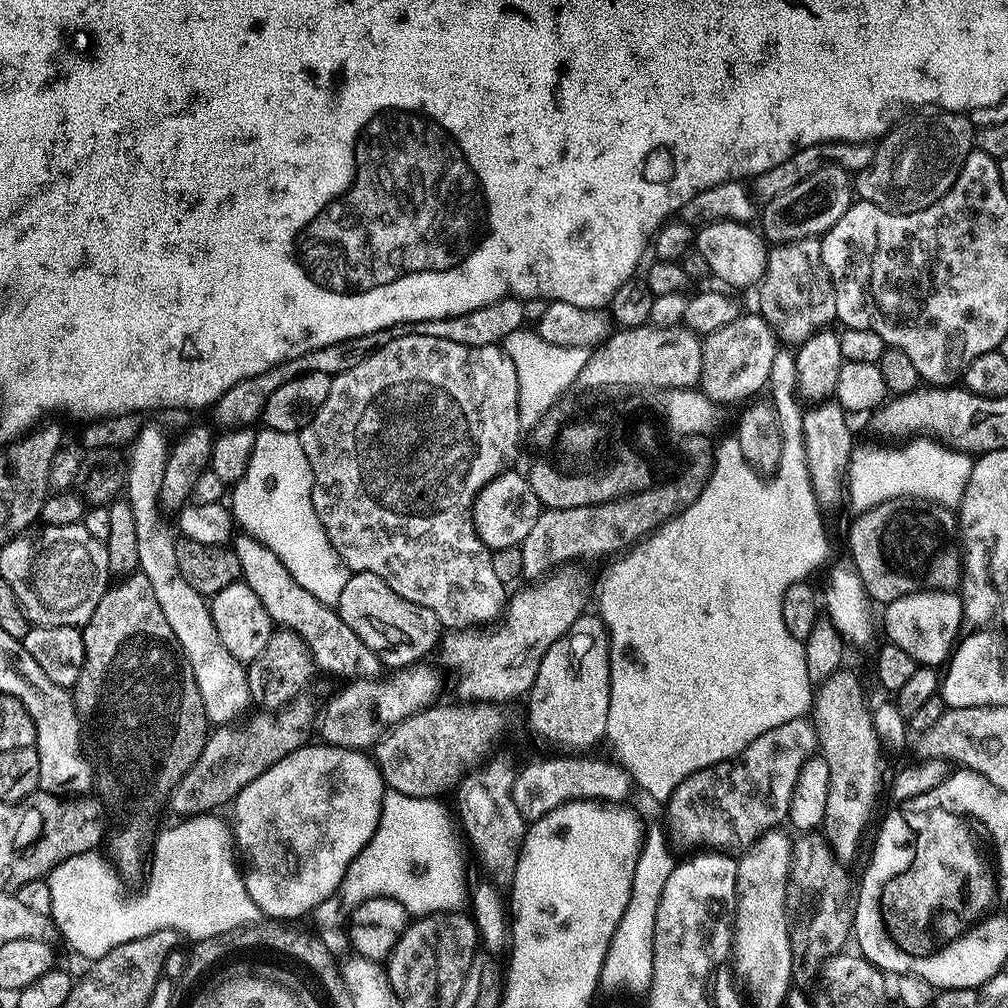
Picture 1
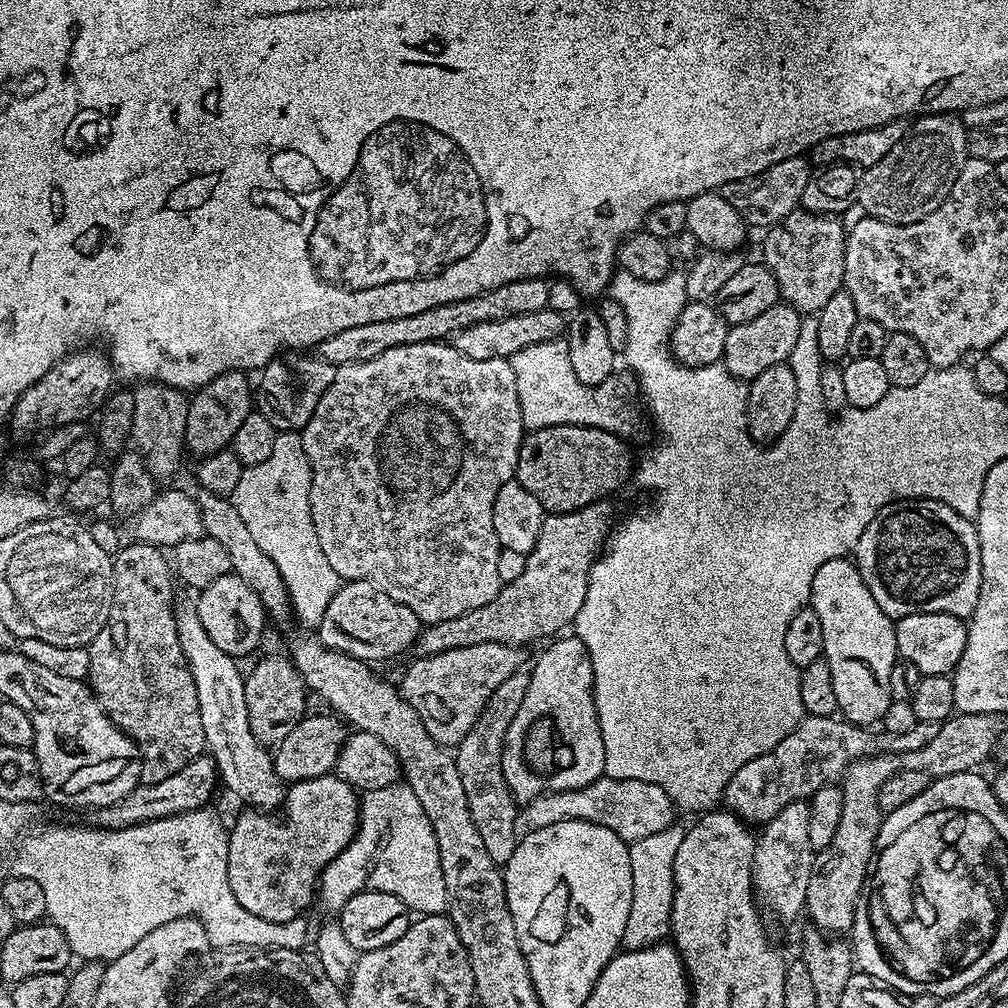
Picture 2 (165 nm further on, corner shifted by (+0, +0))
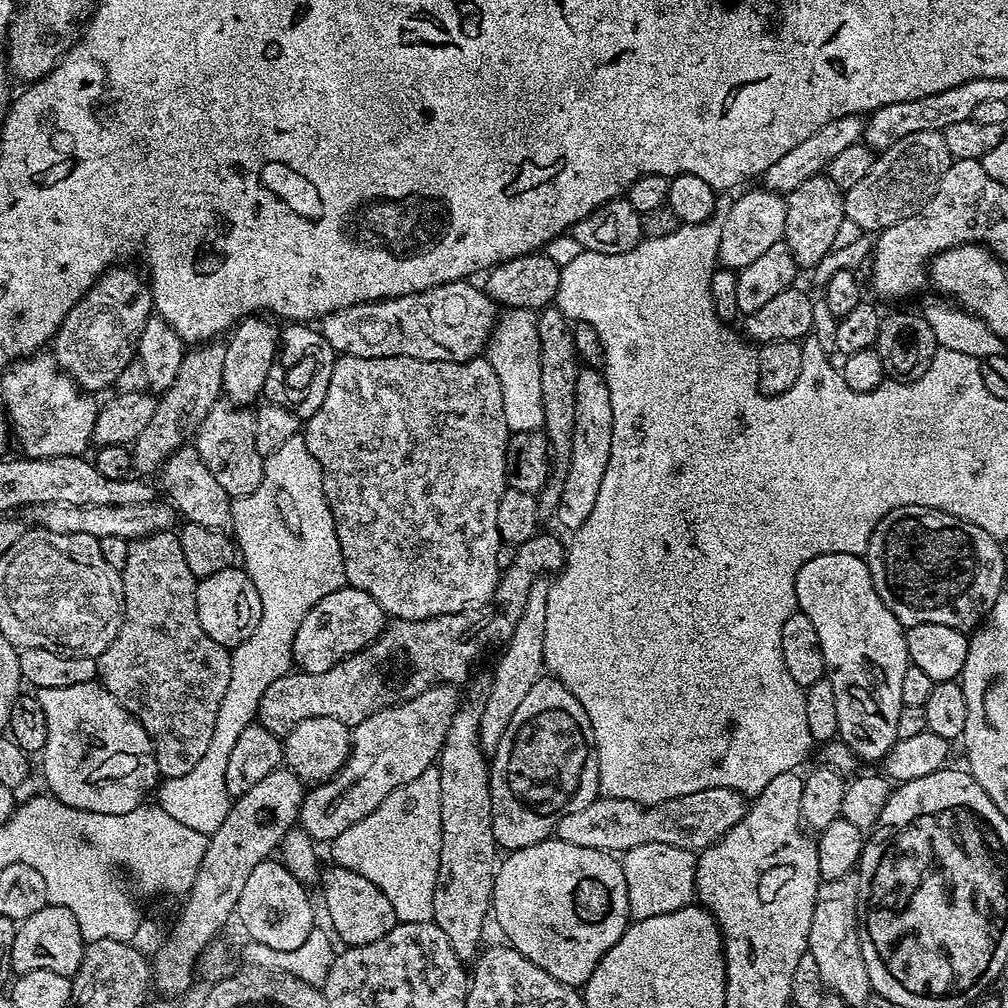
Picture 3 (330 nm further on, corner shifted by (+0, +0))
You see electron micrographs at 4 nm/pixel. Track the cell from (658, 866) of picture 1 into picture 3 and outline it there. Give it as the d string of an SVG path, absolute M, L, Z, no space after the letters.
M646 842L623 853L622 863L628 887L629 917L633 921L658 918L658 914L674 914L674 910L689 907L696 894L696 857L695 852L682 850L678 846L666 846L662 842Z

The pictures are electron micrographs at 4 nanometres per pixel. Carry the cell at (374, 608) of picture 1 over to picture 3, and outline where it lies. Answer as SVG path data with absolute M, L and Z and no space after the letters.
M343 587L326 594L302 618L292 642L292 662L299 671L322 674L339 660L353 656L372 643L386 627L386 614L370 594L357 588Z

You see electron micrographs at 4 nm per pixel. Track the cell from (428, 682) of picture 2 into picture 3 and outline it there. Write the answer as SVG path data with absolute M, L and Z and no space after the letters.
M448 682L434 684L422 694L404 700L401 704L394 704L391 708L378 710L354 725L351 729L352 752L348 756L348 761L328 780L309 787L304 793L304 801L300 803L298 824L308 837L314 842L331 842L334 838L343 836L347 828L362 822L366 814L378 810L378 806L383 804L384 799L394 790L407 788L410 782L414 782L414 778L418 778L437 763L447 727L450 726L451 718L462 699L461 693L456 693L452 688L455 687Z

